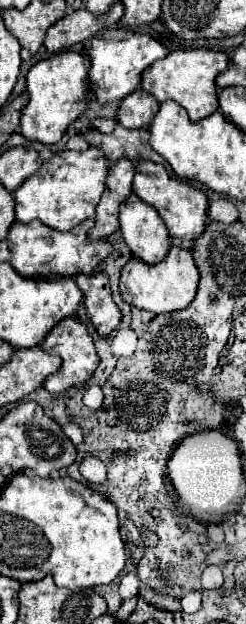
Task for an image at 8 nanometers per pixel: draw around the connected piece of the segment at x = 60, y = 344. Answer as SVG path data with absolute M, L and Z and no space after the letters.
M65 317L61 319L47 335L45 339L41 341L41 347L49 353L55 353L63 359L61 363L61 369L55 373L55 375L49 375L43 383L43 387L49 391L49 393L61 393L69 387L75 387L75 385L83 385L87 383L87 379L93 375L93 371L97 369L97 363L99 363L99 357L95 353L95 345L93 345L93 337L89 335L87 327L83 323L79 323L77 317Z

